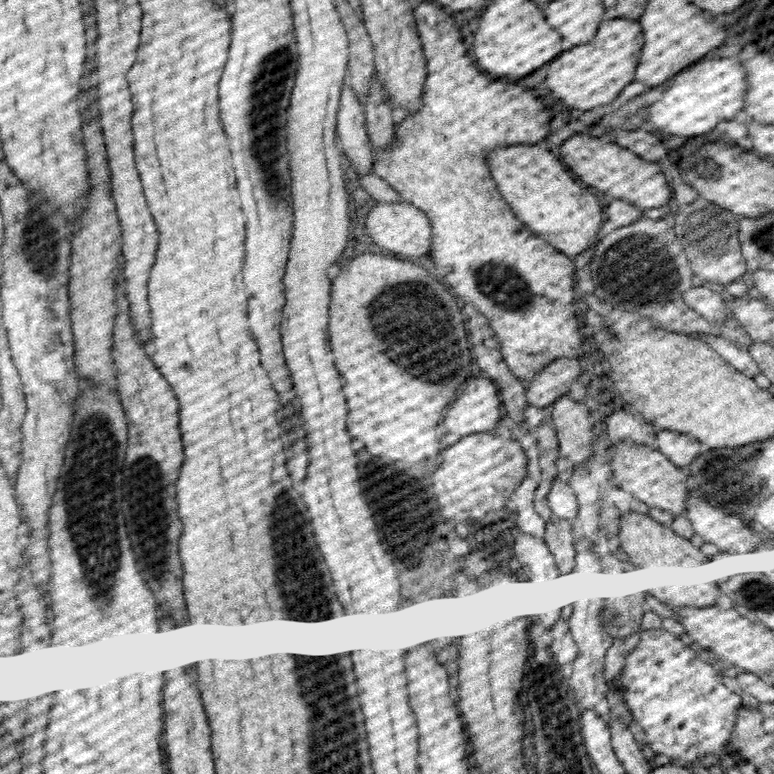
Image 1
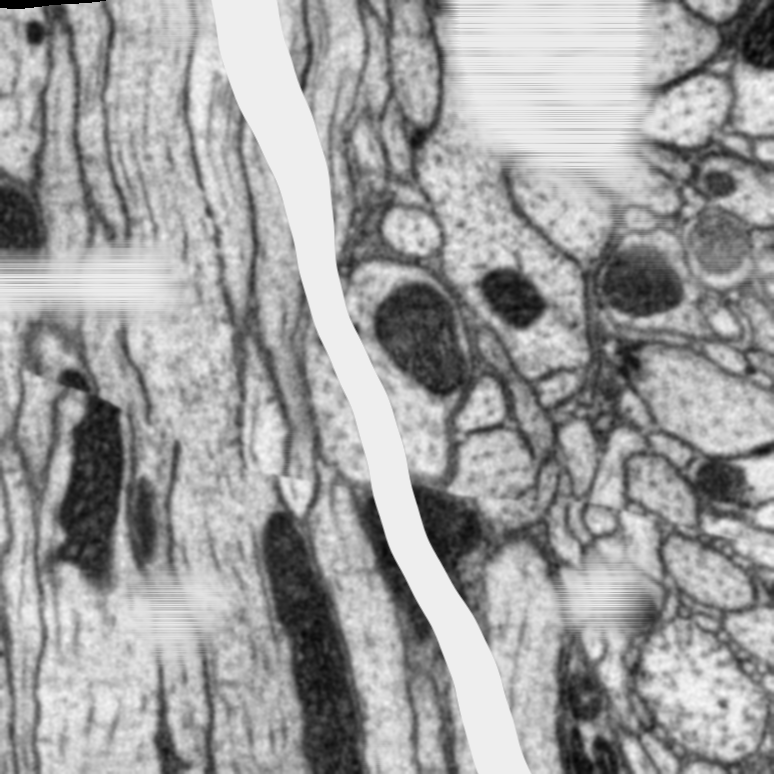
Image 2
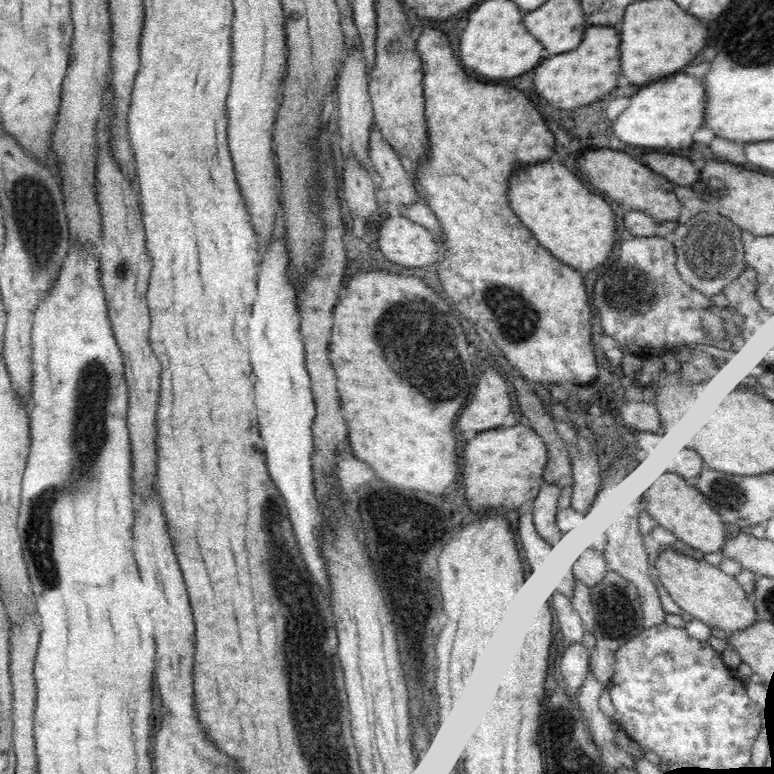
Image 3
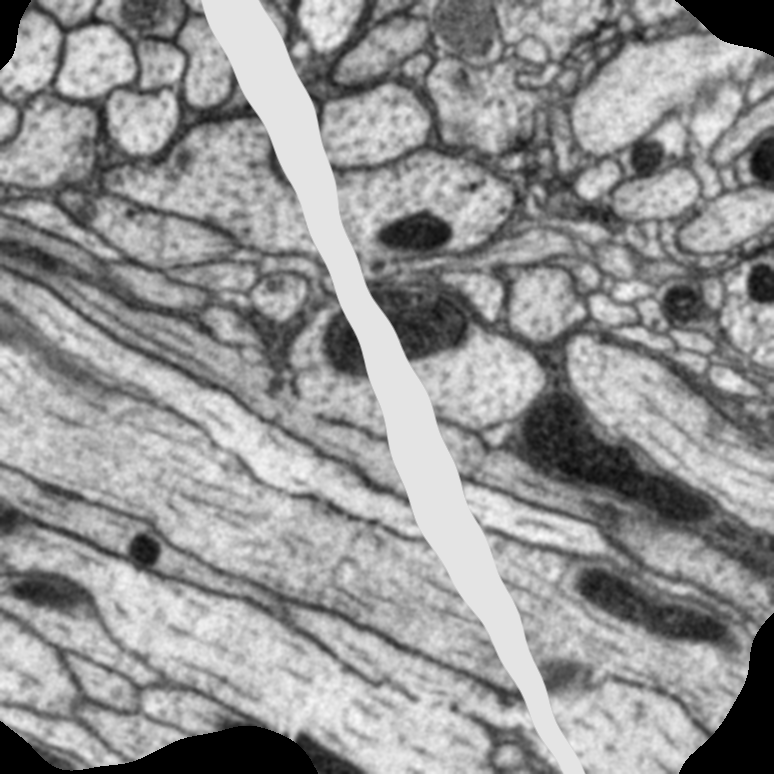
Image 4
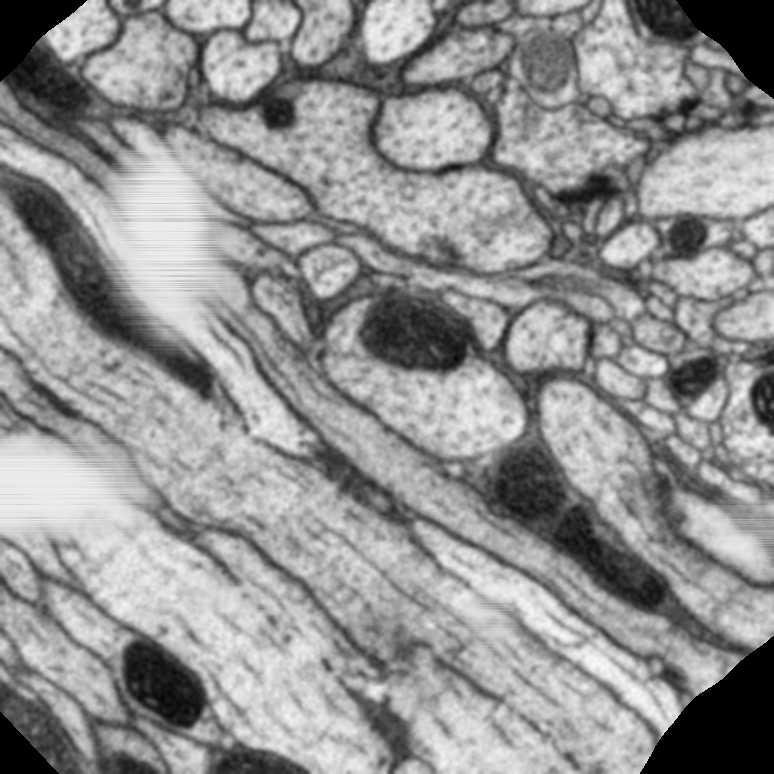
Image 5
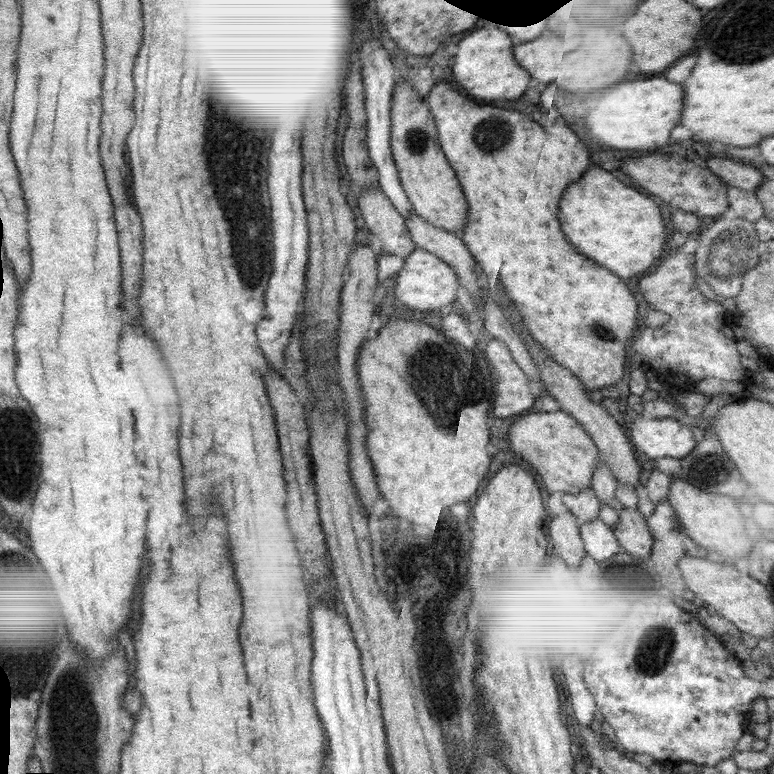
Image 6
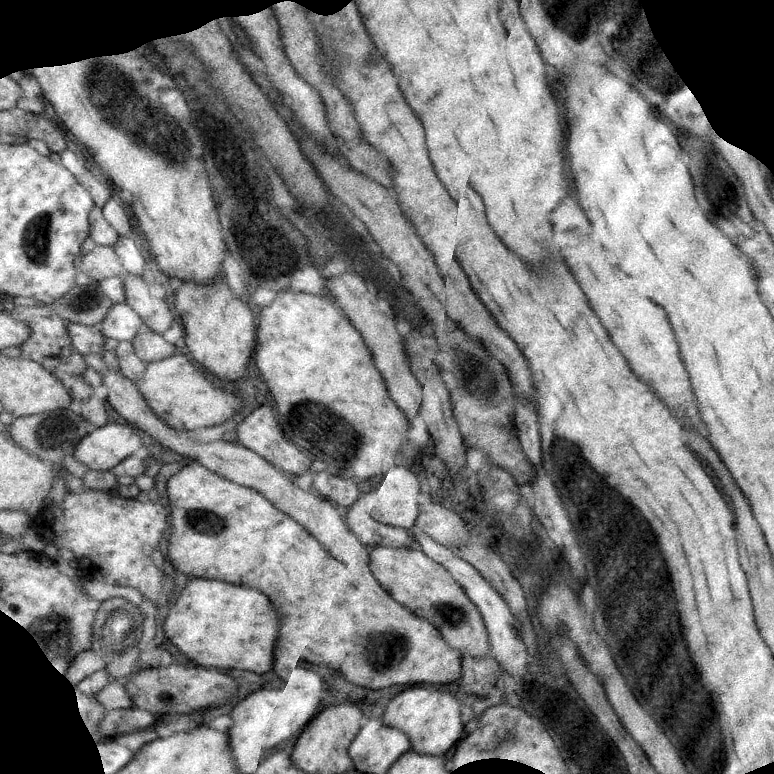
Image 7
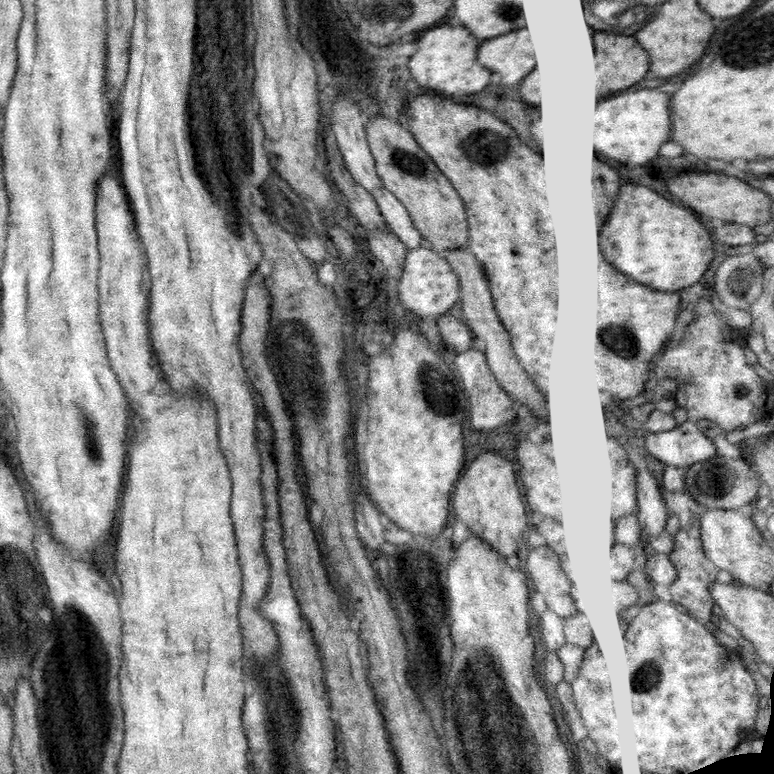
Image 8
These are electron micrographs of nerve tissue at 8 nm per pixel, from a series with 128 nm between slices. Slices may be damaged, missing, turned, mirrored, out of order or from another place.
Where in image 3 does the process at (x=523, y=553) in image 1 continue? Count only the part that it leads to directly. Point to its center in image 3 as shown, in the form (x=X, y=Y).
(x=569, y=625)

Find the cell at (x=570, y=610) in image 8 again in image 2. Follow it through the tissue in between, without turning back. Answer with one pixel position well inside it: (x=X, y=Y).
(x=547, y=478)

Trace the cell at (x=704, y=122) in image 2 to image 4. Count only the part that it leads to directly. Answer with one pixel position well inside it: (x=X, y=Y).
(x=331, y=2)

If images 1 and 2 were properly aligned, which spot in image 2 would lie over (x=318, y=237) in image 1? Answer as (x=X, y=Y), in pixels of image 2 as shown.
(x=285, y=245)

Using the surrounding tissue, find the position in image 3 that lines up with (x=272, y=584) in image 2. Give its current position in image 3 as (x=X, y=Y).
(x=261, y=563)

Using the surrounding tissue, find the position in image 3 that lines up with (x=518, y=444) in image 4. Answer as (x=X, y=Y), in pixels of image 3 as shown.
(x=372, y=505)

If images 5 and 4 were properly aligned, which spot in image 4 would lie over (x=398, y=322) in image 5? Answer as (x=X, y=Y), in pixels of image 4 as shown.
(x=397, y=313)

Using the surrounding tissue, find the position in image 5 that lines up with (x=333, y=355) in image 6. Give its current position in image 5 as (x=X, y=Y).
(x=320, y=389)

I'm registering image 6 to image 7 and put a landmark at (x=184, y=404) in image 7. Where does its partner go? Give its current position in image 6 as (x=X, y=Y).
(x=576, y=446)

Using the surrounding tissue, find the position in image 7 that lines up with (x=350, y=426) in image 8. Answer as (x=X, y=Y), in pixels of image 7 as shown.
(x=388, y=358)

